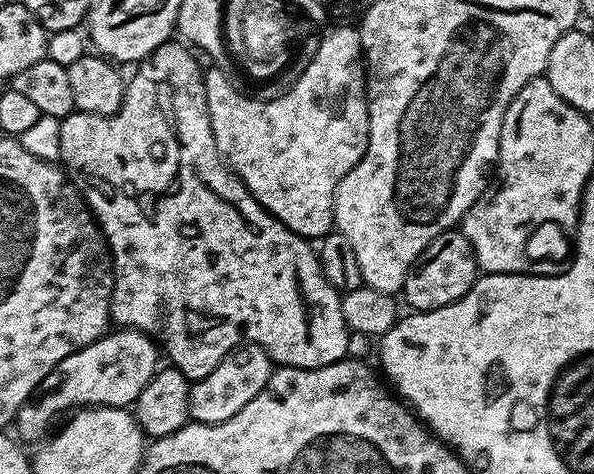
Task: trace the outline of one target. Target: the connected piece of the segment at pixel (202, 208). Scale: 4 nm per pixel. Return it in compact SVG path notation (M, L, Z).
M169 40L164 42L157 48L156 51L143 62L135 67L136 75L133 78L127 79L124 88L124 103L122 108L116 114L111 116L98 116L97 114L82 114L74 112L70 116L60 119L60 162L66 167L67 173L70 175L71 181L74 183L77 190L84 196L85 202L88 204L89 210L92 211L97 222L100 223L100 229L104 232L104 240L108 243L108 249L112 255L112 308L110 311L110 318L117 327L127 328L129 330L140 330L142 333L148 335L149 338L155 340L168 353L167 361L175 366L177 370L181 370L190 380L204 378L210 372L214 372L216 365L228 355L229 350L236 349L241 344L251 344L253 346L261 346L264 351L268 353L268 357L272 359L273 363L280 366L293 366L294 368L302 368L303 370L313 370L314 368L322 368L326 364L334 364L341 361L348 352L348 336L349 328L346 320L342 316L342 304L340 299L342 297L341 291L335 290L330 284L330 280L326 280L326 276L320 267L320 260L317 251L314 249L313 243L307 238L302 238L295 234L290 228L286 228L281 222L275 218L274 215L266 210L263 204L251 194L249 190L244 187L244 183L236 177L228 168L227 162L221 158L216 141L214 140L214 132L210 124L210 112L208 111L208 101L206 100L206 88L204 87L205 71L196 63L192 50L187 45L181 44L176 40Z

